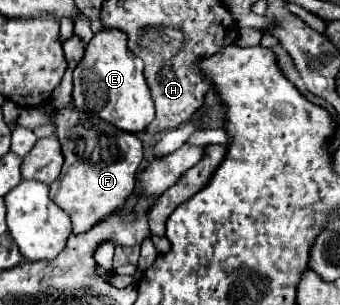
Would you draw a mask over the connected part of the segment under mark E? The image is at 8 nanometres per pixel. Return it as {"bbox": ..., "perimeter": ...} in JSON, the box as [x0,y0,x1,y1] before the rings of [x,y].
{"bbox":[73,28,155,134],"perimeter":[[[103,28],[89,42],[81,64],[73,72],[73,104],[85,112],[97,114],[115,128],[131,134],[143,132],[155,118],[153,100],[143,78],[143,62],[125,46],[125,34]]]}

